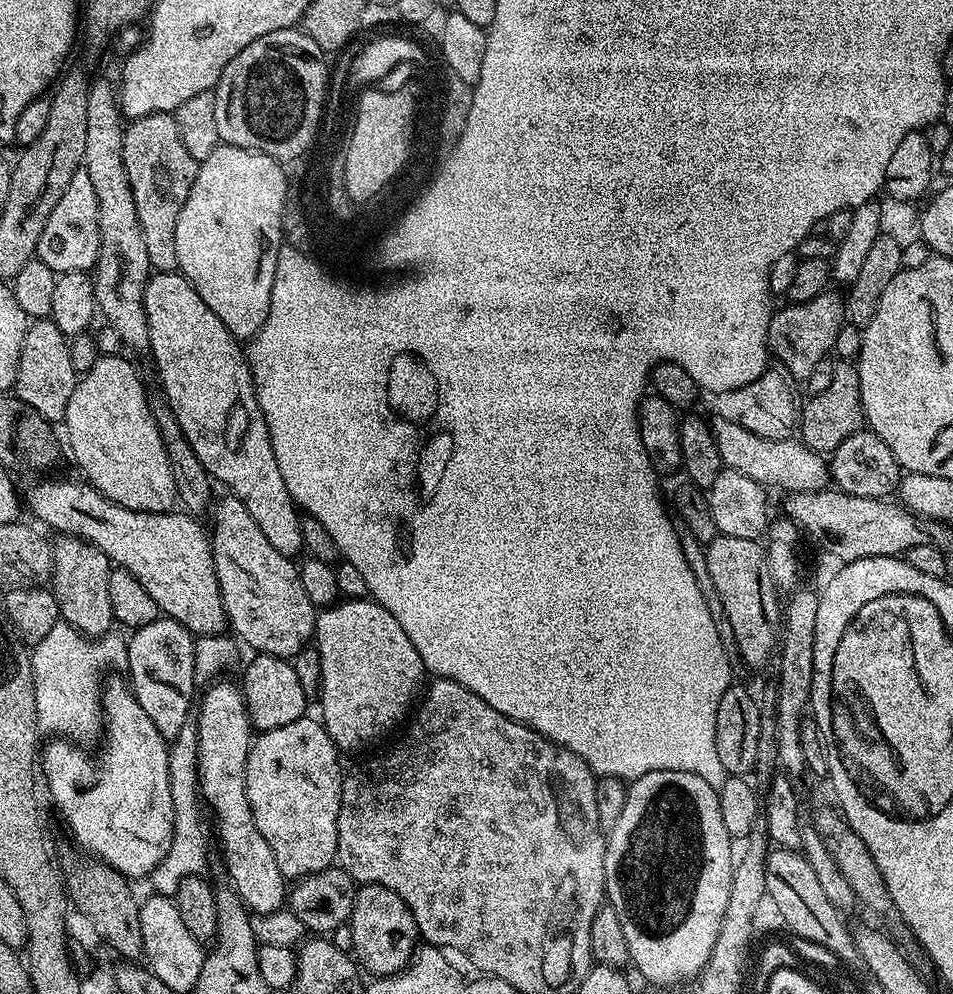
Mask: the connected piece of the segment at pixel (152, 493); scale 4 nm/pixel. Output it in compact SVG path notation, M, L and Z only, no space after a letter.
M101 355L90 370L77 379L62 424L68 427L68 444L77 466L85 472L87 483L93 484L106 499L135 512L173 511L177 499L170 458L152 417L150 396L144 393L144 384L130 361L120 356Z

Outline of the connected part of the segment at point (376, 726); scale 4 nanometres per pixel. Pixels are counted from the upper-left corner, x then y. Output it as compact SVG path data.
M344 598L331 608L323 609L316 617L314 645L321 655L318 716L337 748L345 753L364 748L371 740L386 735L407 714L412 699L421 695L426 669L422 658L418 658L418 650L414 650L414 642L410 642L406 630L398 626L398 618L371 598Z

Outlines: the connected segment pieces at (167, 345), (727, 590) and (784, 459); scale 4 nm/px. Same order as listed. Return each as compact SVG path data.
M179 271L149 275L148 285L144 287L144 309L150 330L148 352L156 363L156 372L164 387L163 399L170 406L174 418L178 418L178 426L182 426L186 442L190 442L194 454L198 454L198 462L202 462L213 481L220 483L221 480L228 487L225 489L238 497L246 510L250 510L250 518L254 518L258 530L262 530L278 554L299 557L304 552L302 516L290 490L286 490L286 482L282 482L282 470L278 470L278 458L274 458L274 446L270 442L266 418L256 401L256 387L241 341L232 336L222 322L218 322L218 314L202 302L198 290L194 290L192 283Z
M718 534L707 544L704 552L711 581L730 618L741 661L752 668L764 668L771 660L773 663L782 636L782 600L780 604L776 597L778 585L768 568L765 545L760 540L730 538Z
M735 419L712 420L711 428L714 442L718 446L720 462L724 468L738 470L746 478L754 478L766 490L777 488L780 494L789 492L822 492L829 487L829 461L821 453L808 448L796 438L786 440L767 440L750 434Z

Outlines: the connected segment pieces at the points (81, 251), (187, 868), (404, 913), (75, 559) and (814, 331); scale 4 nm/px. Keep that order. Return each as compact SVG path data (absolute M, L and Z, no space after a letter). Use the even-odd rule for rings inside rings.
M79 171L70 178L70 186L62 198L58 198L58 206L50 210L50 218L46 218L46 226L42 226L42 238L38 238L36 256L46 266L50 266L58 274L61 272L88 272L95 269L96 259L100 256L100 226L98 224L98 194L90 182L90 174Z
M173 759L172 770L172 801L174 802L174 838L166 858L152 872L151 891L169 898L175 897L179 883L187 876L199 876L208 864L208 836L204 833L204 824L200 821L202 801L198 795L196 782L196 766L191 759Z
M366 884L356 889L356 901L350 921L352 930L351 951L365 973L373 972L373 977L393 977L408 967L418 948L418 933L414 914L394 894L394 890L386 890L386 886Z
M61 535L52 546L52 578L50 591L58 602L60 620L78 629L83 636L99 637L113 627L110 606L110 562L102 550L77 536Z
M826 290L818 298L810 302L788 304L787 307L775 311L768 327L769 351L781 367L787 369L797 380L806 380L818 362L824 360L832 351L837 336L846 322L846 304L840 297Z

